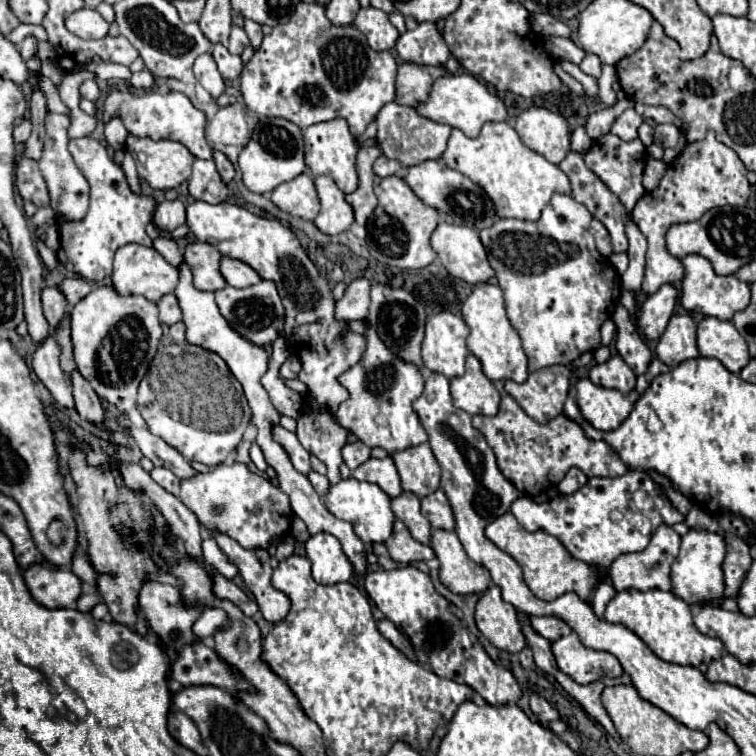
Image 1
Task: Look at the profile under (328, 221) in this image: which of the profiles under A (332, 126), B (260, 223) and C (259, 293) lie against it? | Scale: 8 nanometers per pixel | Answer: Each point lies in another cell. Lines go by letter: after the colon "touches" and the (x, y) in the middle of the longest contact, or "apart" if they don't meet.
A: touches (333, 181)
B: apart
C: apart

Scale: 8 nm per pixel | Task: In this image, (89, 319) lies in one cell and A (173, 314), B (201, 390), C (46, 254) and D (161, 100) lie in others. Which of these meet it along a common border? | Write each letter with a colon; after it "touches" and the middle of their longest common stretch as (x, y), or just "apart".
A: touches (158, 315)
B: touches (144, 375)
C: apart
D: apart

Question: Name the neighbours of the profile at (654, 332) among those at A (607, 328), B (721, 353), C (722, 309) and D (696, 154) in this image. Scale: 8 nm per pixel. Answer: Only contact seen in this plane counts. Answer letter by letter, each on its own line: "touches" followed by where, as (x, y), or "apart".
A: apart
B: apart
C: touches (678, 295)
D: touches (660, 287)

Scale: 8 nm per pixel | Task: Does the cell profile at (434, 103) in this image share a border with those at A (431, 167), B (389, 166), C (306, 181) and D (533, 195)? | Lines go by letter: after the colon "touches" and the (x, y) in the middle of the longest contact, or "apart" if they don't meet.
A: apart
B: apart
C: apart
D: touches (481, 128)

